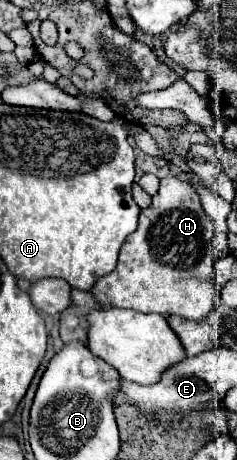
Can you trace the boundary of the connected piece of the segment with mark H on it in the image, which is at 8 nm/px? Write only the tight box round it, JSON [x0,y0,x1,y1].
[92,176,216,320]

